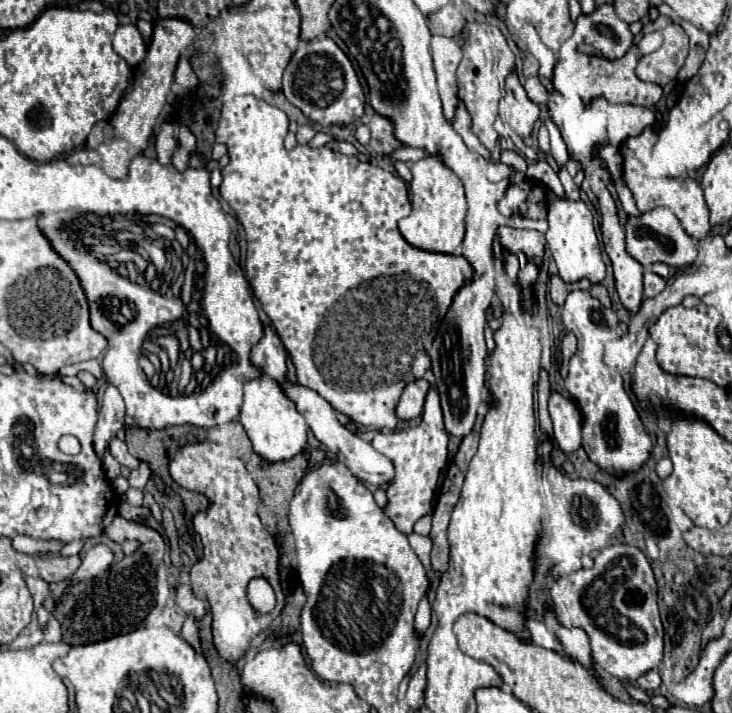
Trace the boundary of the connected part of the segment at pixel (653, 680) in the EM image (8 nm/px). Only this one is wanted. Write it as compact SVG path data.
M649 670L649 672L643 674L635 684L637 684L639 688L643 688L645 692L657 692L659 686L661 686L661 678L659 678L657 670Z

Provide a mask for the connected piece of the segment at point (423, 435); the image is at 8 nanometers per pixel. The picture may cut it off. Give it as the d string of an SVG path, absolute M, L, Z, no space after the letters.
M431 388L427 394L423 418L417 426L408 426L395 431L382 431L371 440L371 446L377 452L385 454L395 466L395 476L391 484L385 488L387 504L383 512L391 518L395 528L399 528L399 532L403 532L405 536L409 536L413 532L413 524L431 510L431 500L437 490L439 474L443 466L447 464L447 444L449 444L449 436L443 426L439 394L435 388Z

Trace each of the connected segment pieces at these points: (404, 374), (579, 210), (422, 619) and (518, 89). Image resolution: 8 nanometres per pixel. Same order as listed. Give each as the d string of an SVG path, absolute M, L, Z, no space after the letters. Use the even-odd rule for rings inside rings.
M247 96L243 100L231 100L223 104L221 120L215 132L215 142L227 146L229 164L225 170L225 192L223 182L219 186L221 198L237 212L237 218L241 220L245 234L247 234L247 262L245 262L245 276L249 280L249 286L257 300L261 302L263 310L267 312L269 320L273 322L273 328L277 330L285 350L291 356L291 362L295 366L297 382L301 378L301 386L307 386L321 394L337 412L349 416L353 422L359 422L369 428L395 428L397 416L395 406L405 390L405 386L417 378L421 378L429 368L429 356L427 348L431 346L439 322L445 318L445 312L455 296L455 292L471 278L473 270L469 262L463 256L449 256L449 254L427 254L423 250L417 250L415 246L407 244L407 240L399 234L398 221L409 215L412 206L407 198L407 184L381 168L373 168L369 162L359 162L355 156L345 156L341 152L335 152L327 146L321 148L309 148L309 146L297 146L293 150L283 148L283 140L287 134L287 116L283 110L263 102L255 100L253 96Z
M558 199L549 206L549 230L547 230L547 244L551 256L557 264L559 278L567 284L579 282L587 278L591 284L597 284L605 278L605 264L601 258L601 247L593 226L593 214L585 202L573 202L569 199Z
M425 596L419 602L419 610L415 614L415 630L417 630L417 638L421 638L427 628L431 626L431 604L429 604L429 596Z
M511 72L505 80L505 96L499 102L501 120L507 122L521 138L525 138L531 134L533 124L539 120L539 114L541 108L527 98L517 72Z

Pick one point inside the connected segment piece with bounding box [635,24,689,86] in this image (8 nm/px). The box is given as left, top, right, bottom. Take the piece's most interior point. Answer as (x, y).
(661, 67)

